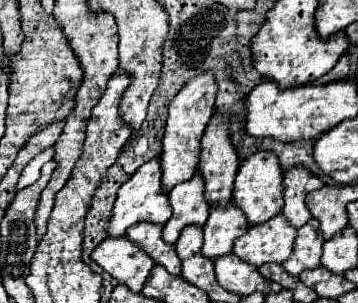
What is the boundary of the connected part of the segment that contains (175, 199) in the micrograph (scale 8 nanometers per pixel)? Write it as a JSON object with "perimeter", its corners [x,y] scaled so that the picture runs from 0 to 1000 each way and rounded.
{"perimeter":[[[556,568],[522,601],[483,614],[472,634],[472,667],[483,686],[478,726],[461,739],[455,785],[472,805],[489,805],[506,759],[528,739],[573,739],[584,713],[584,673],[573,660],[573,601]]]}

